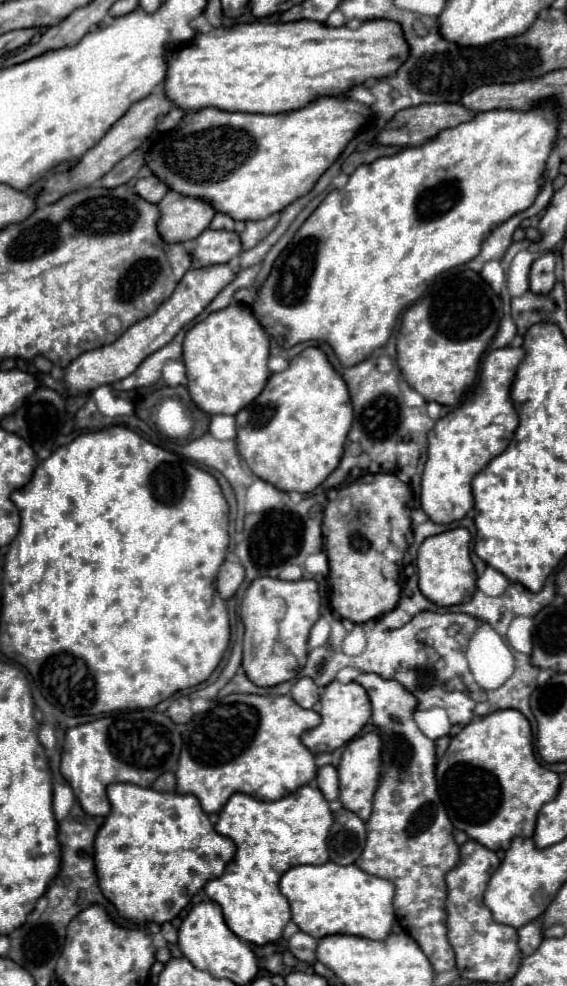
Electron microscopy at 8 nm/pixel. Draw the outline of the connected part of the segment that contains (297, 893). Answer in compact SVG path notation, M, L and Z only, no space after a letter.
M298 865L280 879L280 891L292 907L292 921L300 931L322 939L326 935L356 935L366 939L386 939L390 935L394 915L394 885L360 871L356 865Z

